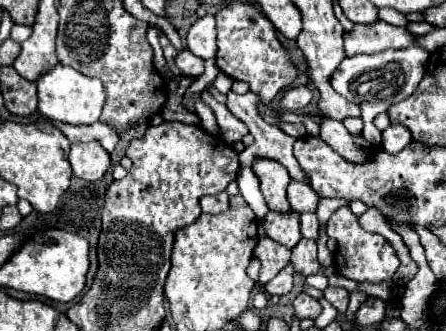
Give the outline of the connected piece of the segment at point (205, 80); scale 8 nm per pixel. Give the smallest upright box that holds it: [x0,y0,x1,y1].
[183,59,220,104]

